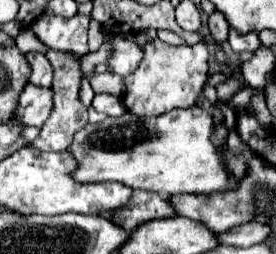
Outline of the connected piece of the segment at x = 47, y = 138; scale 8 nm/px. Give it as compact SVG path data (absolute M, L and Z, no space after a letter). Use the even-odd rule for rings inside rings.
M47 50L45 56L49 58L51 66L53 66L53 110L49 114L49 118L45 120L45 124L41 126L39 136L35 138L33 146L39 150L47 150L47 152L61 152L67 150L69 140L73 138L73 132L81 130L87 124L87 108L83 106L83 102L79 100L79 86L81 86L81 62L69 54L69 52L51 52Z

